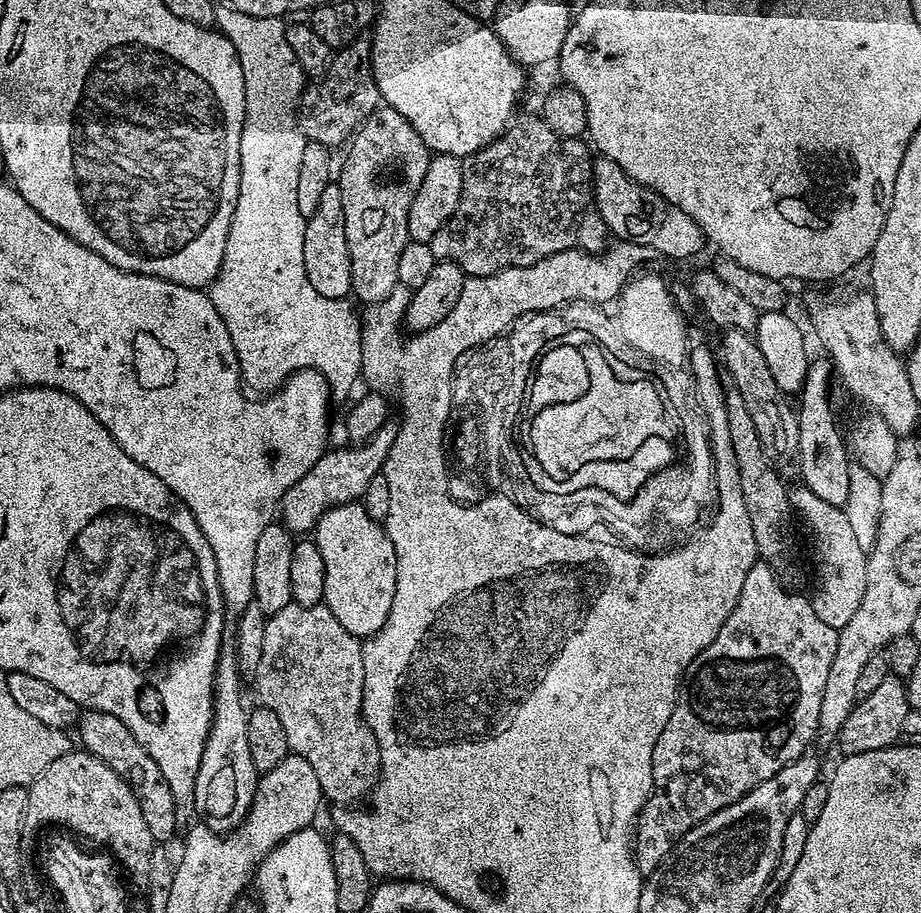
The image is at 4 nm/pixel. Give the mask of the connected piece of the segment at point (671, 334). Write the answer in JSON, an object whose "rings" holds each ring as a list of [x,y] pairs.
{"rings":[[[654,274],[633,277],[624,287],[618,300],[623,303],[620,310],[618,331],[631,349],[657,363],[677,366],[689,359],[688,328],[684,316],[676,305],[667,284]]]}

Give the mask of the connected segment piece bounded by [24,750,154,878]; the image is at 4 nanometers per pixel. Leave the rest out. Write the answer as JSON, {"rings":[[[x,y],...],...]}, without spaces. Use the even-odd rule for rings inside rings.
{"rings":[[[69,750],[54,758],[27,789],[25,833],[38,831],[40,824],[61,824],[60,828],[69,833],[77,832],[88,840],[105,844],[109,848],[107,851],[134,875],[142,878],[149,875],[154,841],[140,799],[117,772],[106,766],[106,762],[83,750]]]}

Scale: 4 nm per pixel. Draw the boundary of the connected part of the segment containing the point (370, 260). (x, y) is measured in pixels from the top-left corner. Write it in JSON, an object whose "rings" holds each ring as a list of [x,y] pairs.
{"rings":[[[387,106],[375,108],[365,118],[348,150],[344,169],[338,172],[338,183],[342,190],[342,210],[346,210],[351,295],[367,306],[382,302],[382,298],[390,298],[399,285],[398,260],[409,242],[410,204],[414,194],[418,194],[418,186],[422,186],[422,180],[426,178],[433,153],[426,142],[422,142],[418,130],[414,130],[398,110]]]}

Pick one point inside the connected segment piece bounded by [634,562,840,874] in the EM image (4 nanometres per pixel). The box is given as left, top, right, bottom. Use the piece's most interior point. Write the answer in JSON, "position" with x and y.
{"position":[748,706]}

